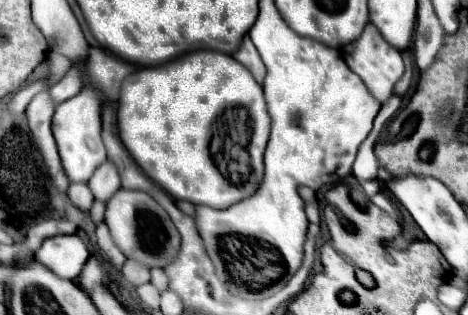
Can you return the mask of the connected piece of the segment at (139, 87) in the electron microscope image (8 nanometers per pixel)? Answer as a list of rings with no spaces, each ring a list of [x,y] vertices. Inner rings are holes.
[[[192,51],[164,65],[138,69],[122,83],[118,101],[120,139],[142,171],[176,201],[184,199],[194,205],[226,209],[252,195],[264,175],[270,115],[266,111],[262,85],[256,85],[244,65],[220,51]],[[237,105],[248,109],[254,129],[252,147],[248,147],[250,157],[254,157],[254,167],[246,187],[230,185],[214,165],[208,149],[212,123],[226,108]]]

